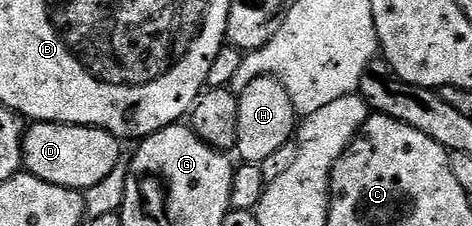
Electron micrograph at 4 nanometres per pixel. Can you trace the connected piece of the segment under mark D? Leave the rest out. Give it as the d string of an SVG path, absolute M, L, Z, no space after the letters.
M36 122L22 135L22 165L25 173L48 184L84 192L112 176L112 172L123 161L122 146L123 143L116 135L107 130L98 130L94 126Z

